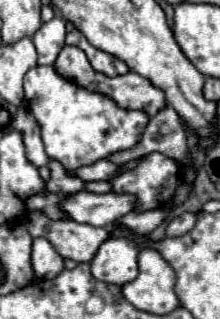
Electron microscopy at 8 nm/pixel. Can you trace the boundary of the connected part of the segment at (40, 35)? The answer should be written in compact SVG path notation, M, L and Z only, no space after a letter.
M54 16L50 22L44 22L36 34L32 36L32 42L38 52L38 64L54 64L66 36L66 22L60 16Z

